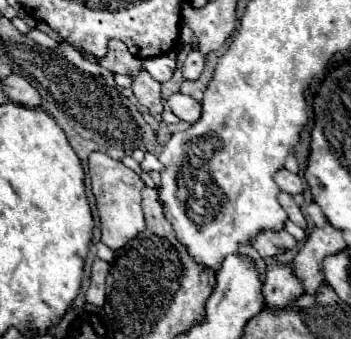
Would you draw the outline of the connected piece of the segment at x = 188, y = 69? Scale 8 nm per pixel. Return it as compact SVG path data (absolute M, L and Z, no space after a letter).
M194 48L182 66L184 80L198 80L202 74L202 68L204 68L204 56Z

